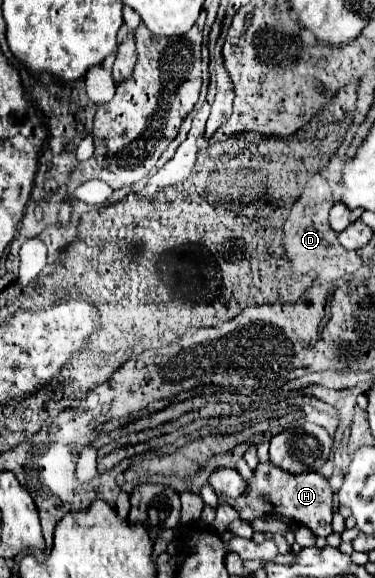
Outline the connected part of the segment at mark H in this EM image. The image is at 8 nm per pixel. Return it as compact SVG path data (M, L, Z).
M271 463L257 465L255 477L247 481L247 493L237 501L229 501L239 513L243 521L251 521L261 515L283 515L289 521L301 523L309 527L315 535L327 537L331 535L331 499L333 493L329 489L329 481L323 479L319 473L305 473L305 475L291 475Z

